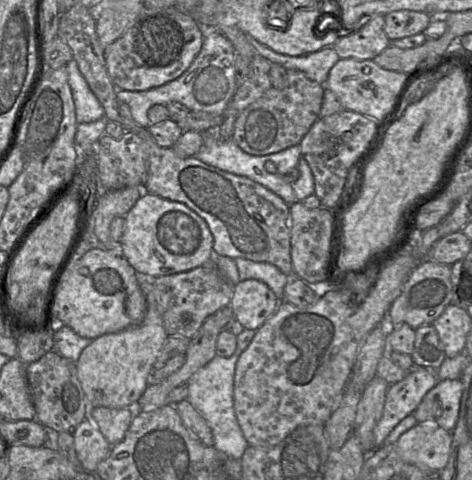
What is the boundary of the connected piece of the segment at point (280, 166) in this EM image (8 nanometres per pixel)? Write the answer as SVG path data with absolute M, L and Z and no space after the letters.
M213 126L200 133L202 133L203 145L194 155L197 159L220 170L247 177L268 188L289 205L298 201L292 184L285 182L282 176L298 166L302 156L300 143L276 153L254 156L244 152L233 139L223 140L220 137L220 126Z

